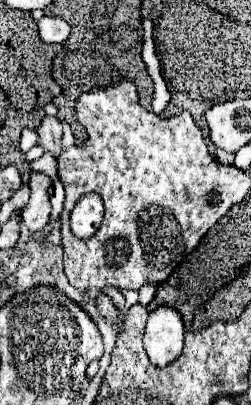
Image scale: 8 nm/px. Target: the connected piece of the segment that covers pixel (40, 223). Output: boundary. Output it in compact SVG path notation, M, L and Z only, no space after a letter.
M32 174L28 182L28 186L32 188L32 196L28 206L22 210L22 220L32 232L38 232L48 224L48 216L50 216L48 184L50 184L50 178L42 174Z

